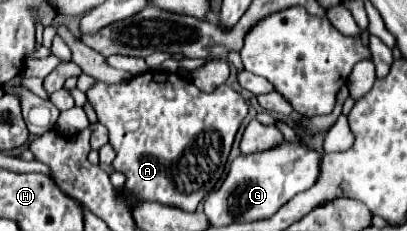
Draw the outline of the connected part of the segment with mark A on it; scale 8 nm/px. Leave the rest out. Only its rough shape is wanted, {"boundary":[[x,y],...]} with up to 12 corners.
{"boundary":[[167,71],[87,97],[139,201],[195,211],[245,99]]}

